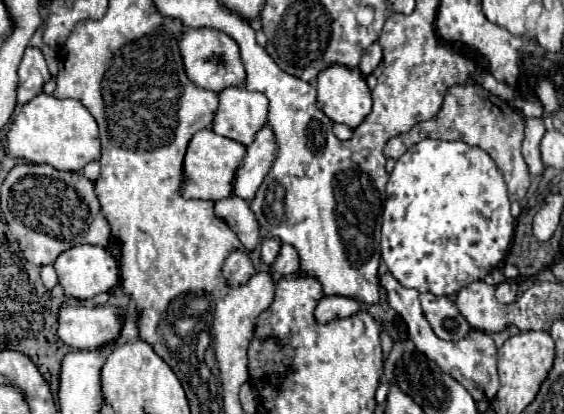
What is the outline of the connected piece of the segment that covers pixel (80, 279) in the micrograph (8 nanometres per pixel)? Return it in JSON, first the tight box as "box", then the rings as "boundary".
{"box":[55,246,119,300],"boundary":[[[77,246],[67,252],[63,252],[55,260],[55,270],[59,274],[59,284],[63,286],[67,296],[73,296],[77,300],[91,300],[93,296],[101,292],[109,292],[119,284],[119,266],[115,258],[101,246]]]}

